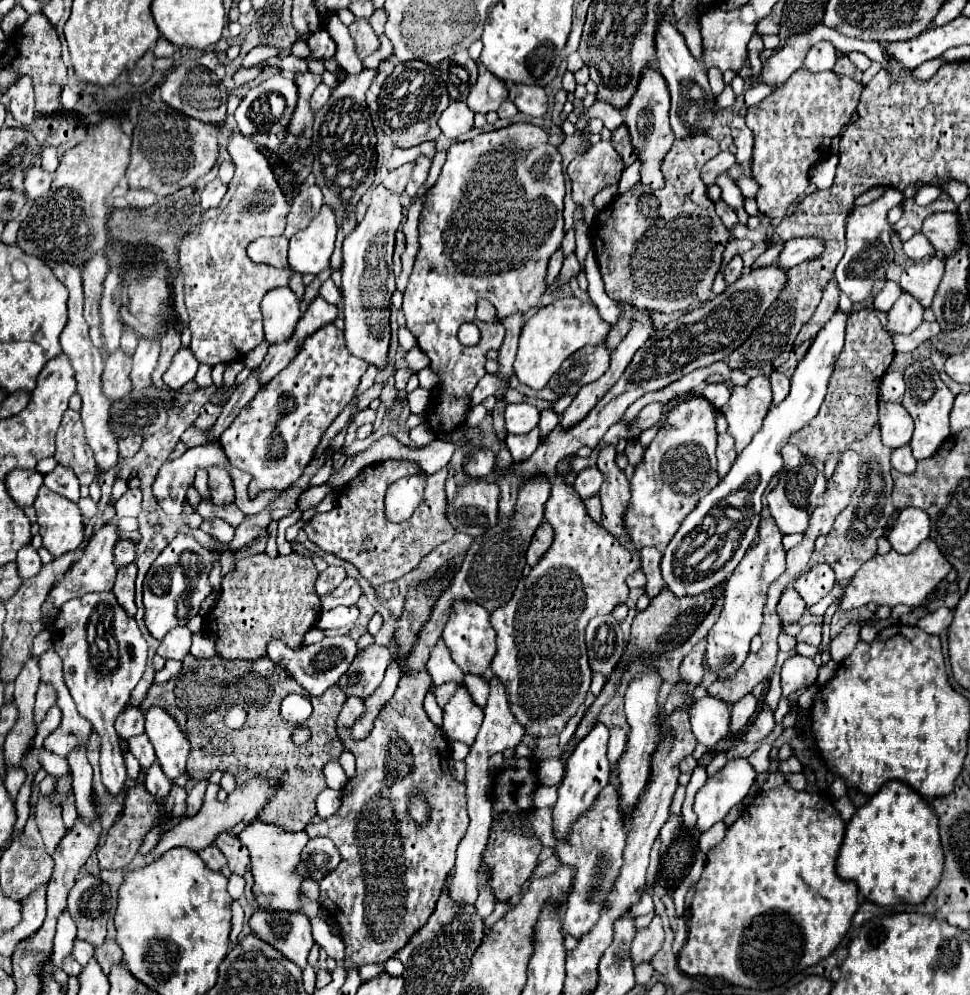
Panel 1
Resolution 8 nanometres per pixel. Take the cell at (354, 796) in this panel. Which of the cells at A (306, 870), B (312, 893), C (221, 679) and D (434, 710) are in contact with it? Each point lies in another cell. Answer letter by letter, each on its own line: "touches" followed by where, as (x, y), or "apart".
A: touches (336, 848)
B: touches (318, 890)
C: touches (309, 821)
D: touches (427, 712)

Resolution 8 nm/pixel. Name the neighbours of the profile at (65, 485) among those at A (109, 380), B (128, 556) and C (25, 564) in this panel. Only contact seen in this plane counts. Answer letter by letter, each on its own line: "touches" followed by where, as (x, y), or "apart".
A: apart
B: apart
C: apart

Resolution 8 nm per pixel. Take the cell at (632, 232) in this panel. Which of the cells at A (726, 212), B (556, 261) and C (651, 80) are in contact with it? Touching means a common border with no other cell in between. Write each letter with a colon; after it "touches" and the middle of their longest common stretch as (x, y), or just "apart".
A: touches (722, 221)
B: apart
C: touches (661, 172)

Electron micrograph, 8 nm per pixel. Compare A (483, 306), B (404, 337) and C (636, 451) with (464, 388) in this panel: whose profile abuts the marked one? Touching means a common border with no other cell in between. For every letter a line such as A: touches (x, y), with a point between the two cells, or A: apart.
A: touches (492, 306)
B: touches (412, 334)
C: apart

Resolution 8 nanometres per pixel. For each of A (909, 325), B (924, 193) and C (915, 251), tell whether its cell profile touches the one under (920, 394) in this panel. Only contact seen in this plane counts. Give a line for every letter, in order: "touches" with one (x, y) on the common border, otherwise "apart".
A: apart
B: apart
C: apart

